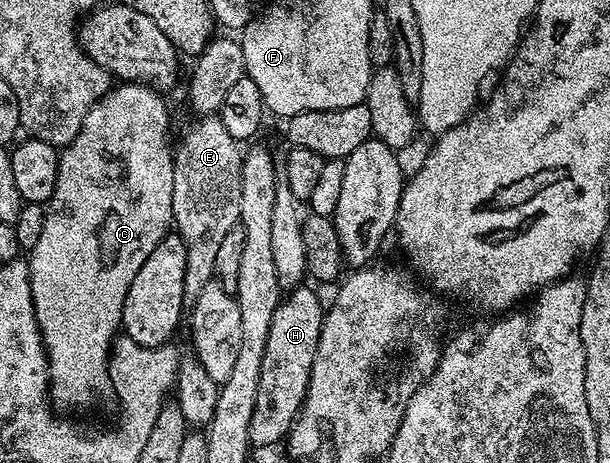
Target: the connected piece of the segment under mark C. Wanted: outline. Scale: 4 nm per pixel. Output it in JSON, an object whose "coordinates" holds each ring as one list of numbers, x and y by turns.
{"coordinates":[[120,83,109,89,103,101,86,115,80,133,70,144,63,146,58,163,58,183,54,183,54,195,46,203,45,226,42,227,41,238,27,254,30,271,30,291,32,302,36,308,36,322,40,328,40,341,44,344,44,353,48,356,48,384,50,397,57,406,64,409,80,409,83,405,92,405,110,389,108,380,108,359,112,351,112,342,121,332,120,316,126,303,126,291,130,291,130,283,134,283,134,275,138,275,138,267,146,263,150,251,158,247,158,243,173,228,172,200,174,199,174,156,173,146,168,146,168,109,159,92,150,85,139,83]]}

